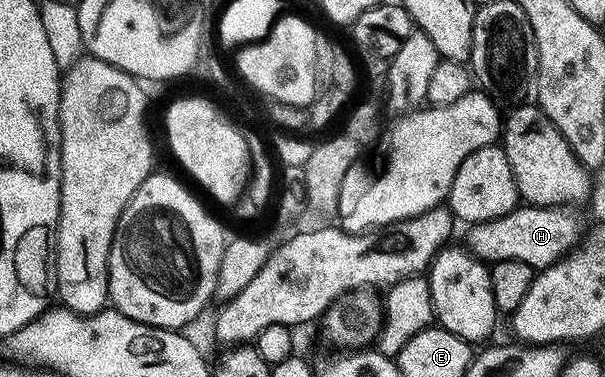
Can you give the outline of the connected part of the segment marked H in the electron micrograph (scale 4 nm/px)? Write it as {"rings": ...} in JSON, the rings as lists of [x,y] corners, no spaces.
{"rings":[[[524,204],[495,221],[472,224],[465,245],[484,263],[520,261],[536,271],[546,269],[554,261],[566,257],[584,236],[585,228],[575,213],[578,212],[567,207]]]}

